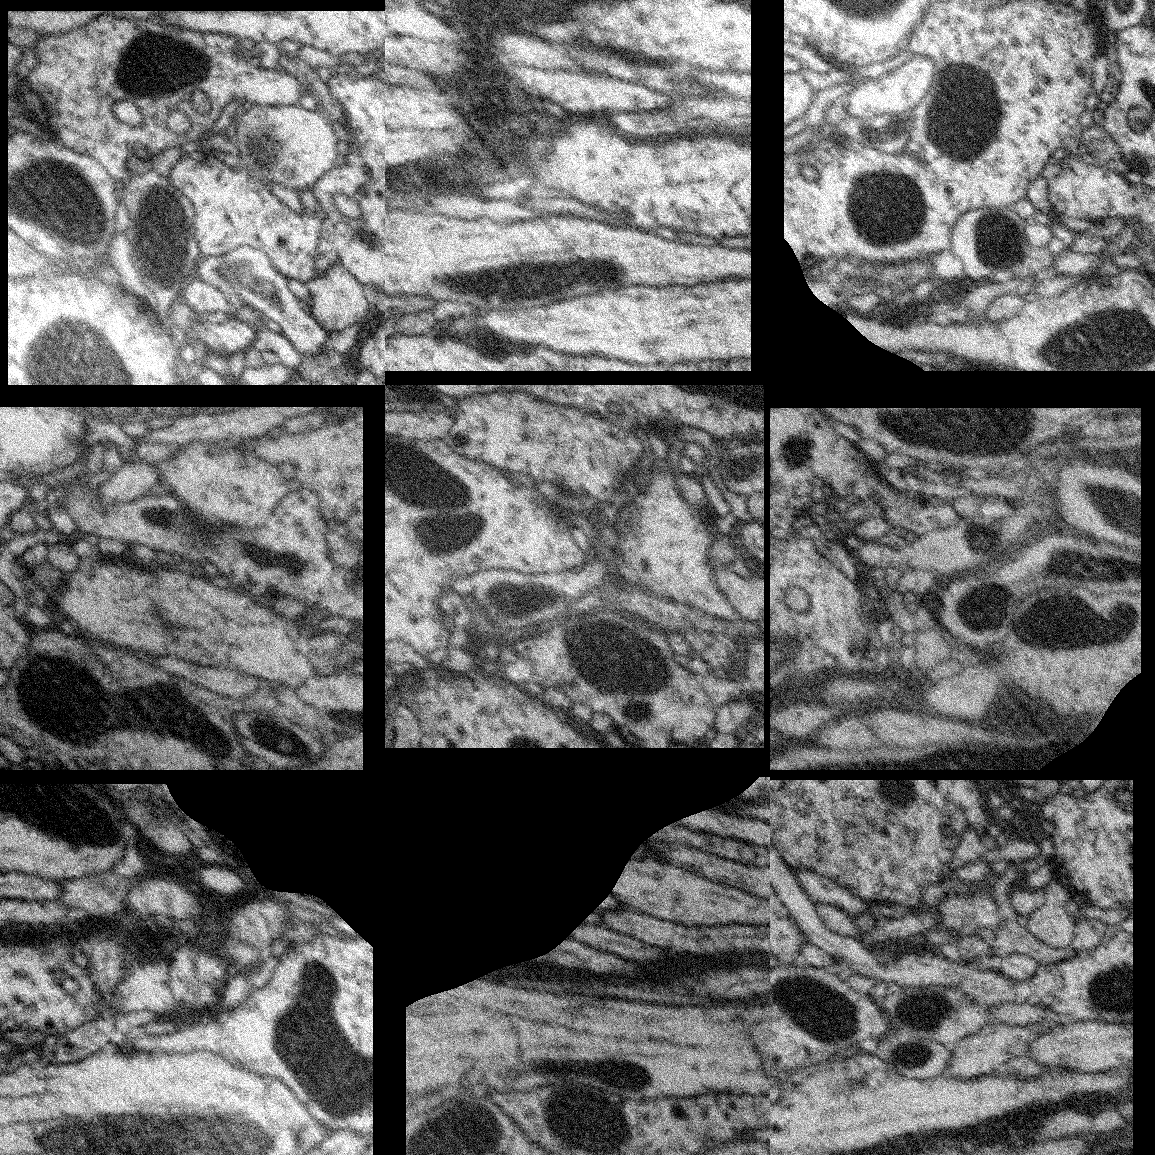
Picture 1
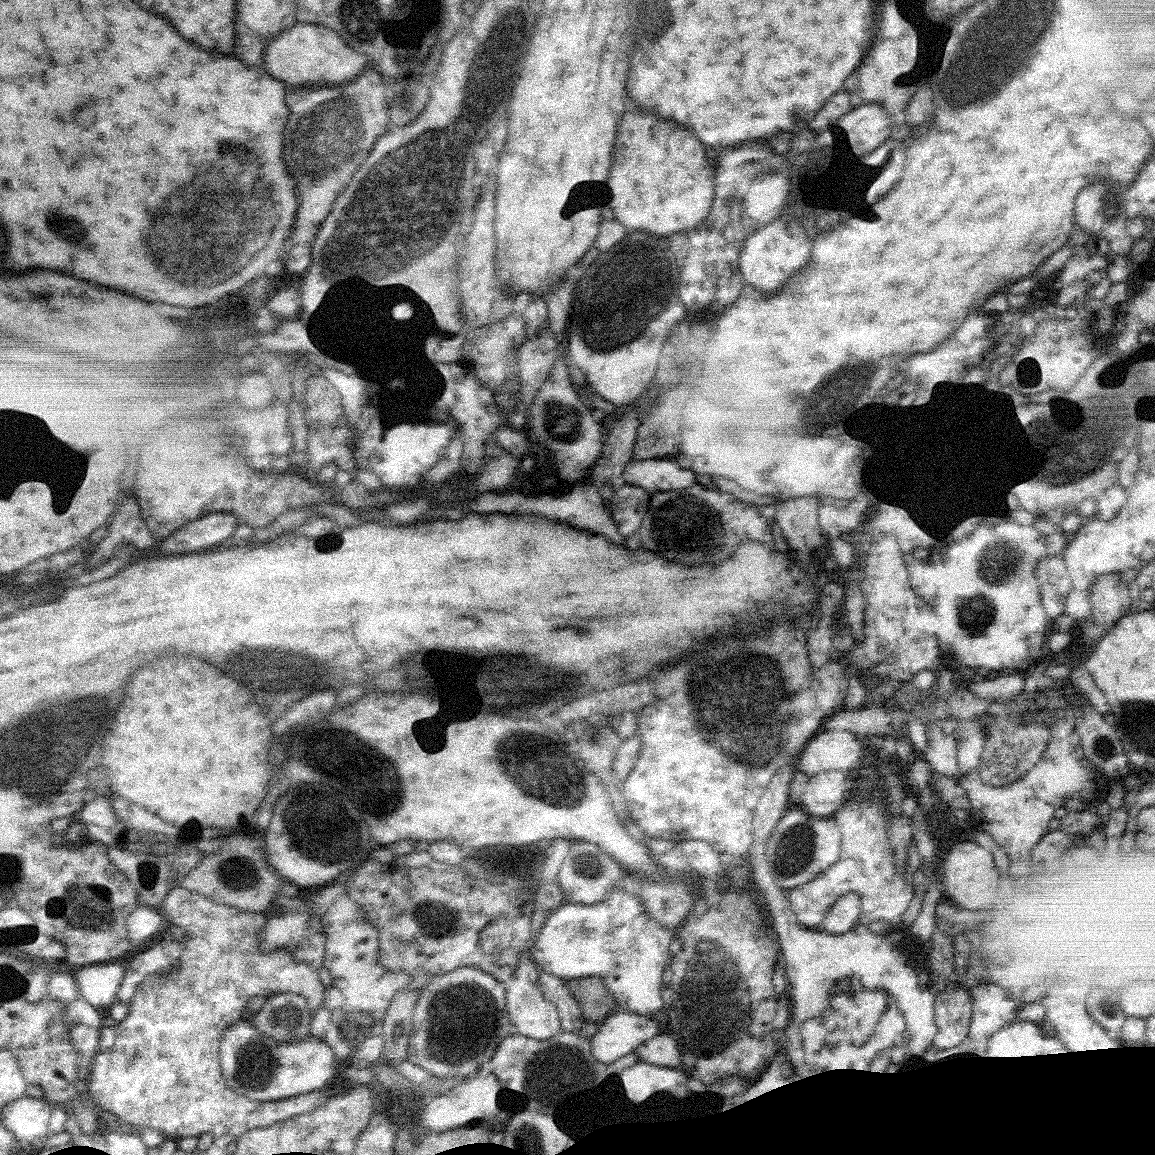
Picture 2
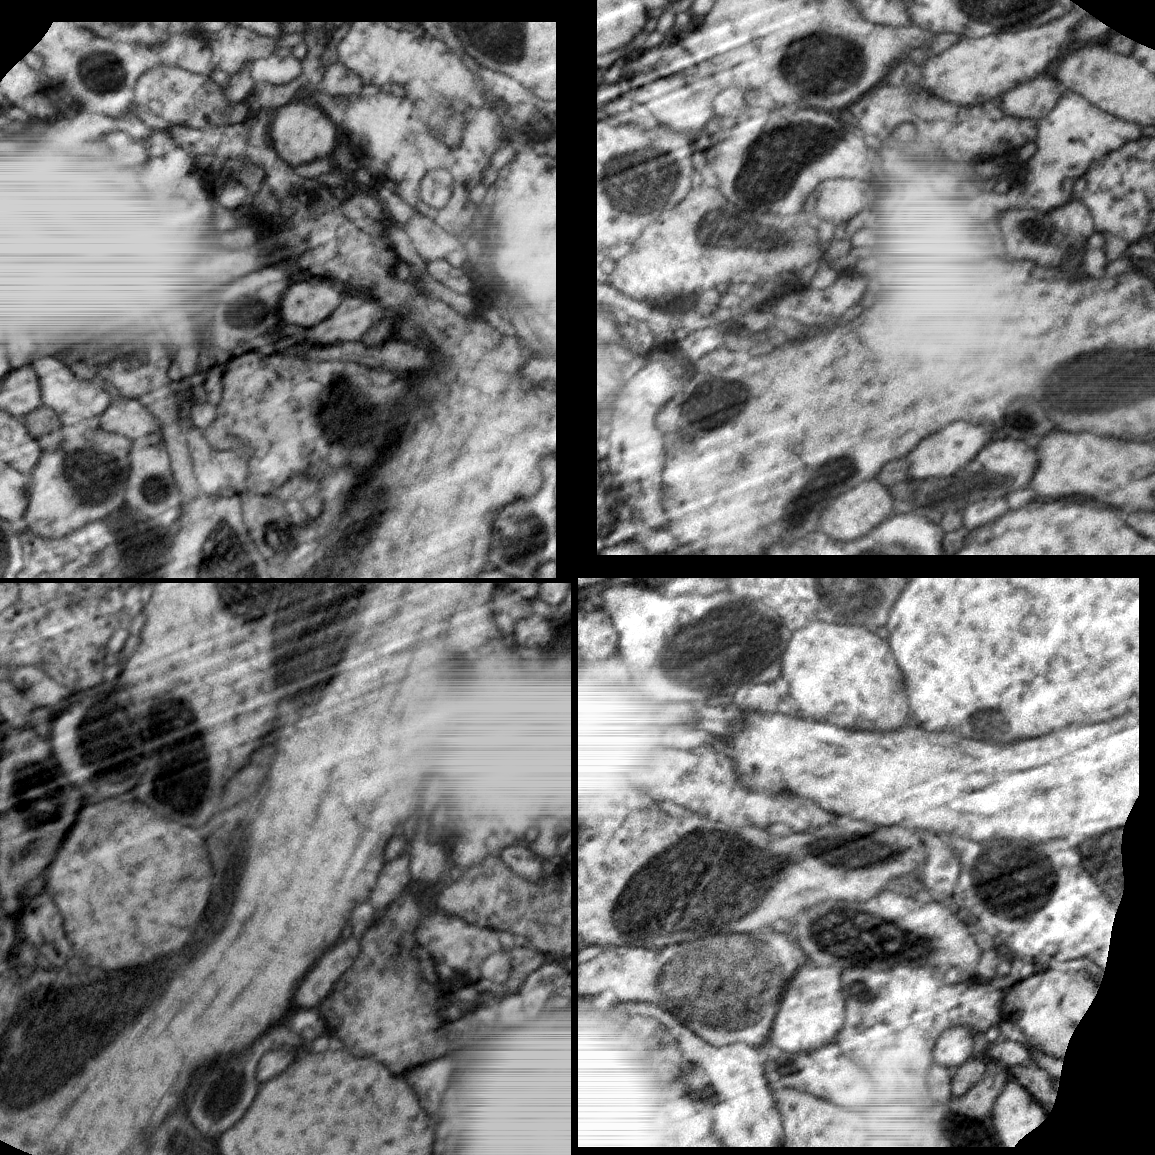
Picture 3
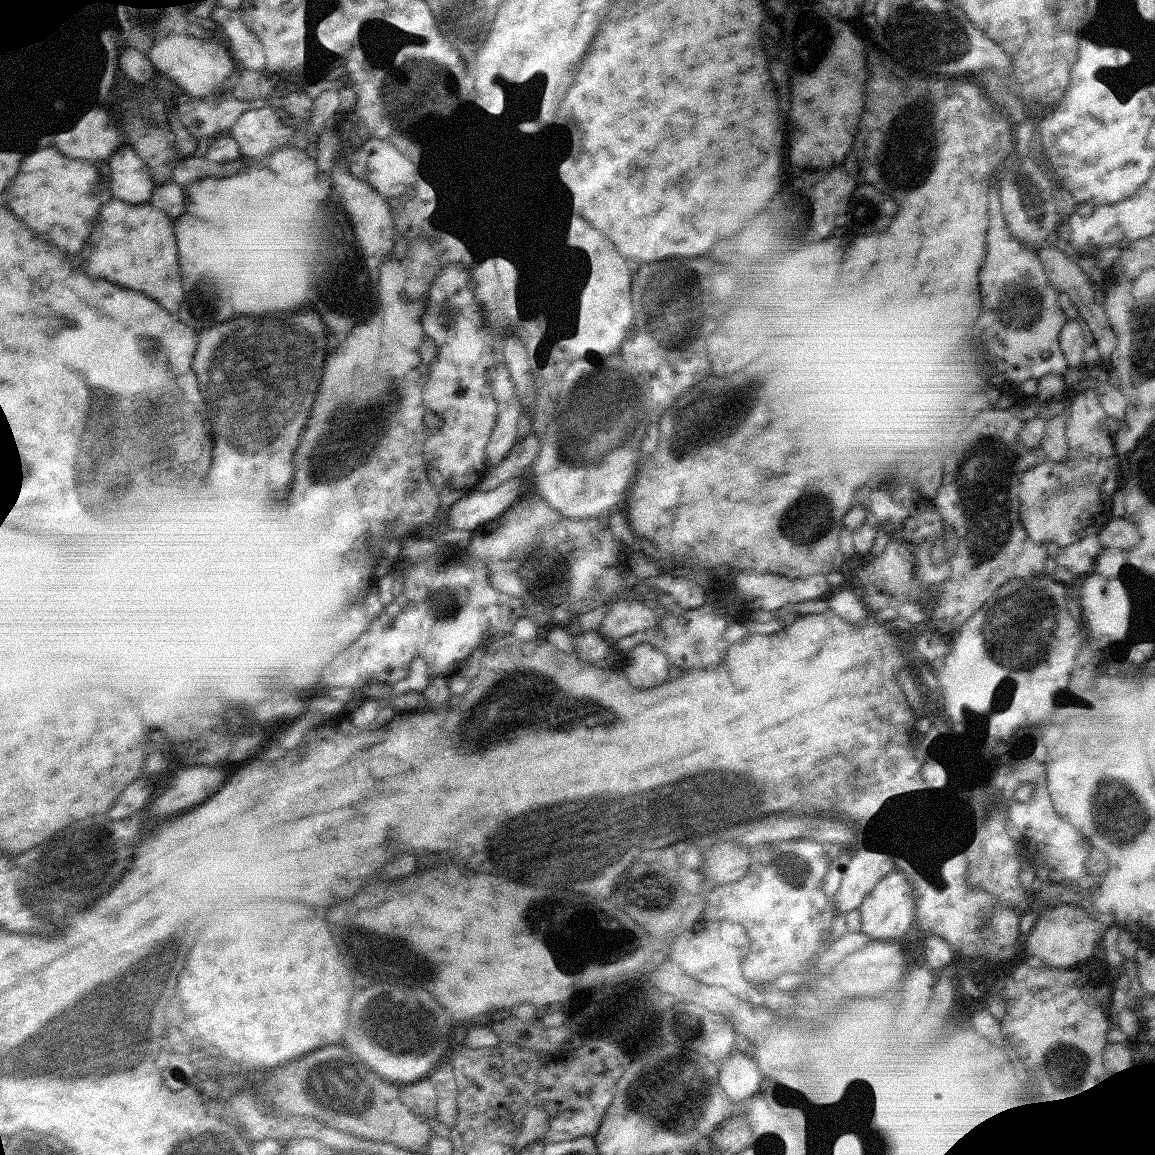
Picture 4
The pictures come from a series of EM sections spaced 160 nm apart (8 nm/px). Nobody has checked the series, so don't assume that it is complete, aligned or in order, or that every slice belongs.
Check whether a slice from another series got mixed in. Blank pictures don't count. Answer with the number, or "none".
1

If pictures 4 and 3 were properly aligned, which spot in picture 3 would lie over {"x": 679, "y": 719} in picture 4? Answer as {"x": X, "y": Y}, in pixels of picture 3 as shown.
{"x": 447, "y": 543}

